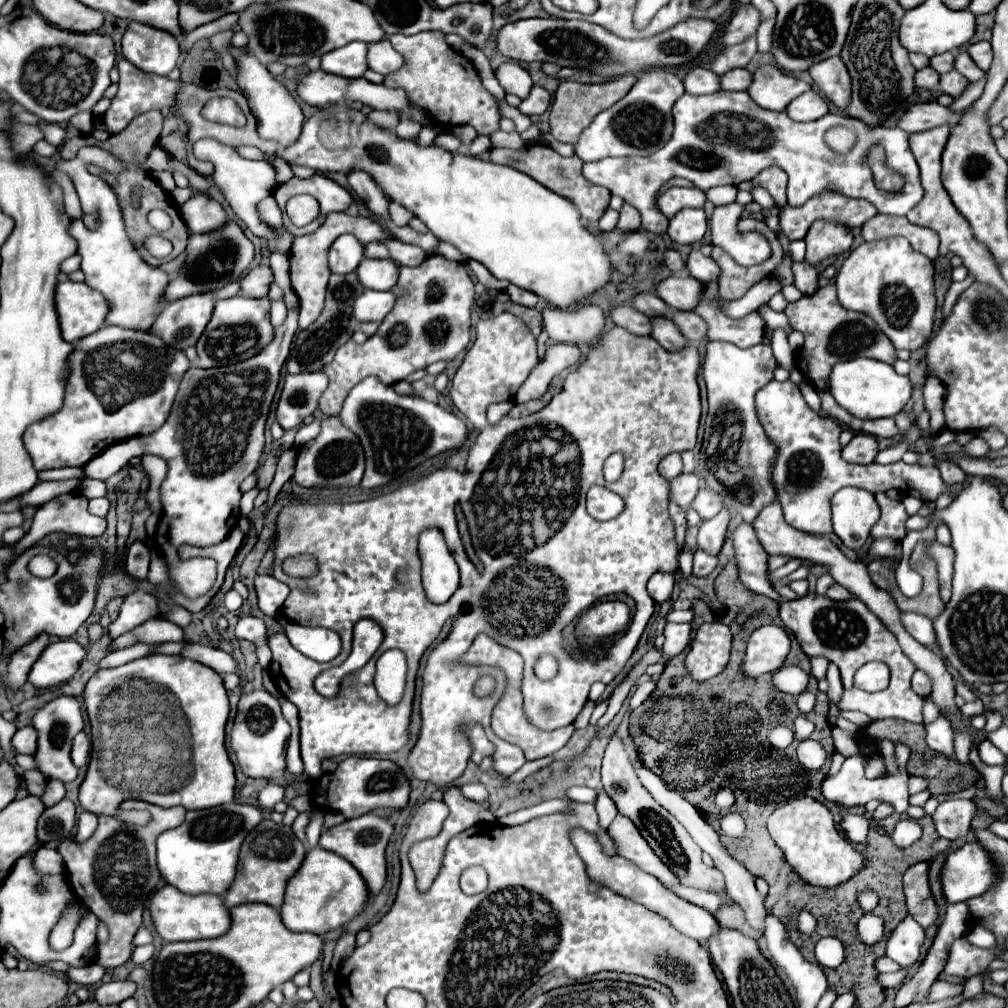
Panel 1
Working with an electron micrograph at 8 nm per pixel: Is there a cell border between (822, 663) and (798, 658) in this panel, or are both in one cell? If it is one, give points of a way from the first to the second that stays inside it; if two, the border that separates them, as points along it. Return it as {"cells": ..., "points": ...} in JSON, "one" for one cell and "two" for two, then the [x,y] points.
{"cells":"two","points":[[810,657],[810,664],[812,664],[811,676]]}

